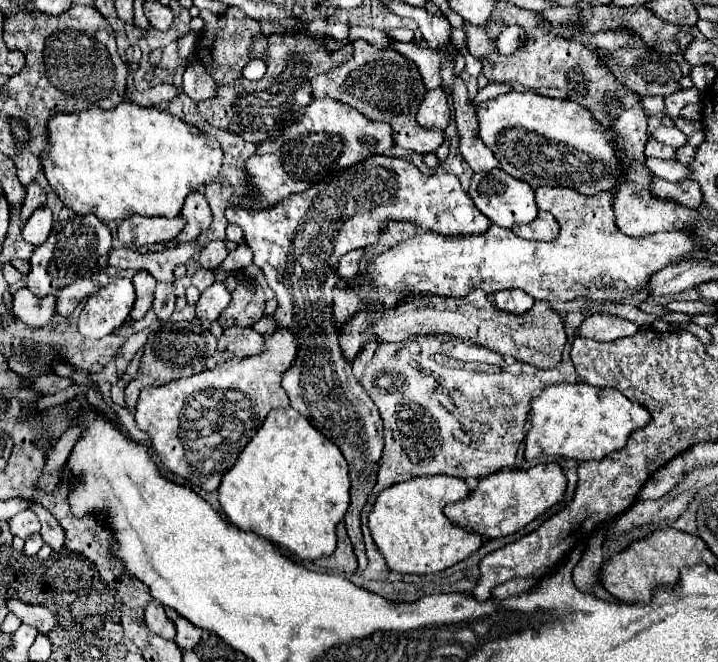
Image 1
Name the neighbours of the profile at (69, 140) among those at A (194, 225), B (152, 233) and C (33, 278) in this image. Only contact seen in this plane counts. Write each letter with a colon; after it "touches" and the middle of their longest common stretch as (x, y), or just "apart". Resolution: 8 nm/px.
A: touches (186, 196)
B: touches (149, 216)
C: touches (94, 215)

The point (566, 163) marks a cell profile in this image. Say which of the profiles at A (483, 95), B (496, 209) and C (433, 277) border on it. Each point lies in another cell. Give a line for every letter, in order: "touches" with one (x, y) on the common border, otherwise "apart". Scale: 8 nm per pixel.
A: touches (491, 98)
B: touches (516, 178)
C: touches (572, 188)

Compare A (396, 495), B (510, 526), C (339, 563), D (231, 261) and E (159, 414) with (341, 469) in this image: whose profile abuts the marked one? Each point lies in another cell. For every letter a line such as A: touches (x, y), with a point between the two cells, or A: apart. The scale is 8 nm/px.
A: apart
B: apart
C: touches (336, 543)
D: apart
E: touches (235, 460)

